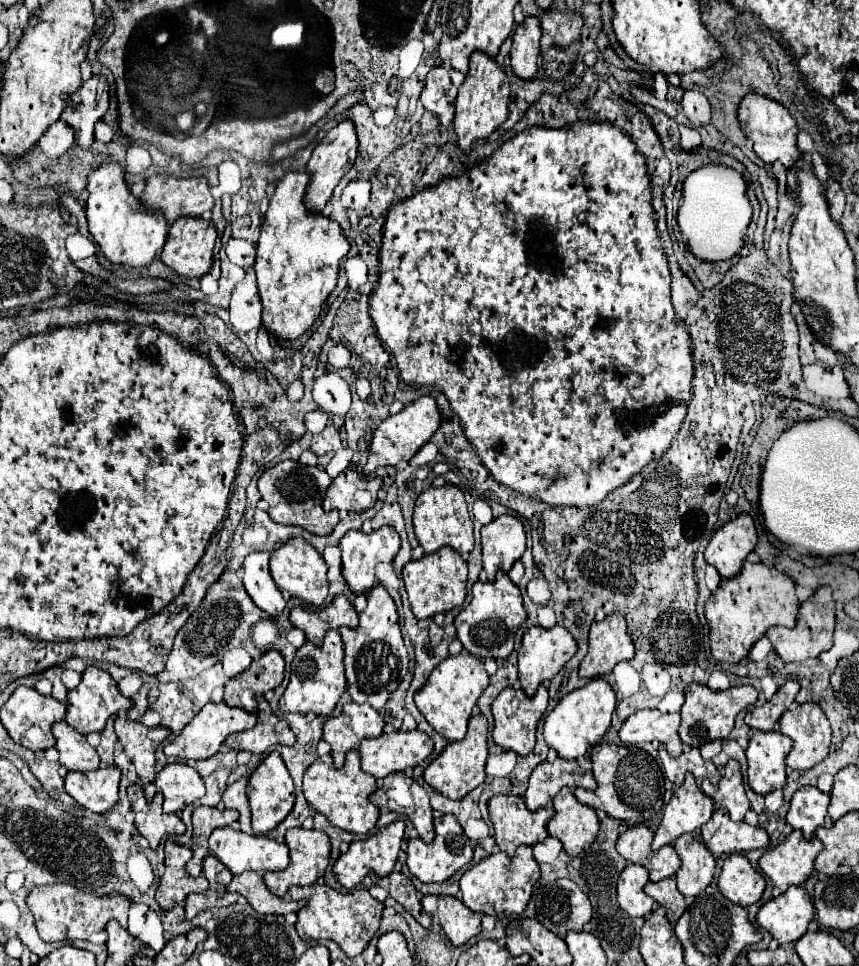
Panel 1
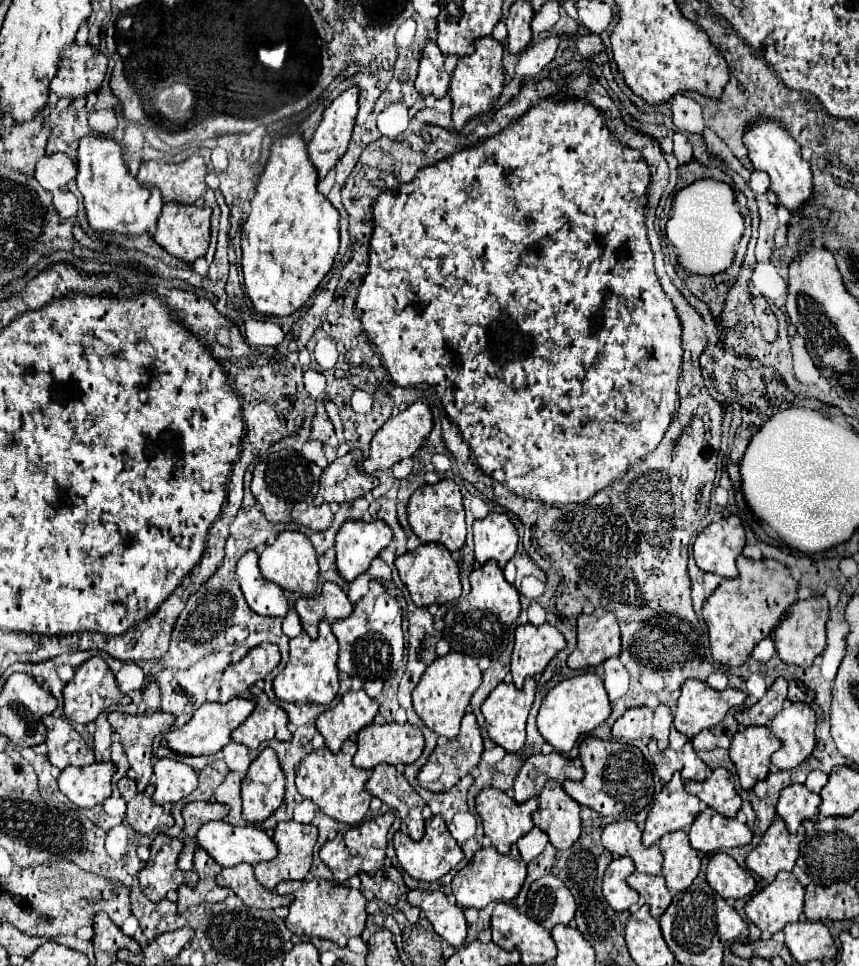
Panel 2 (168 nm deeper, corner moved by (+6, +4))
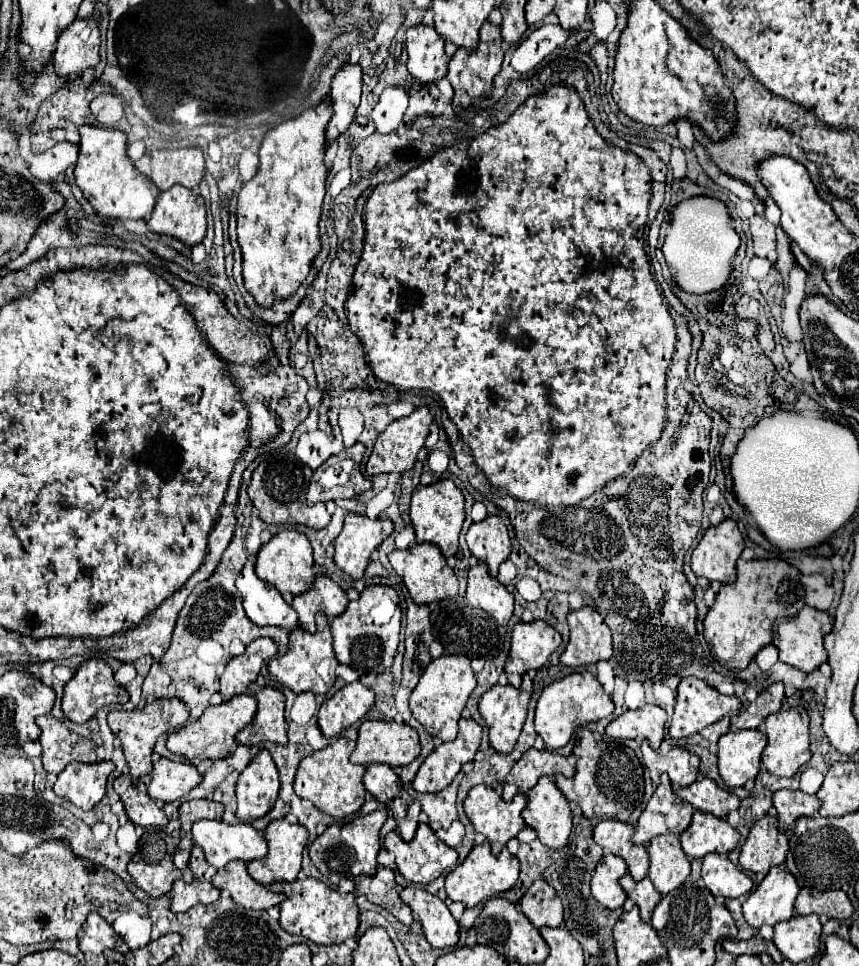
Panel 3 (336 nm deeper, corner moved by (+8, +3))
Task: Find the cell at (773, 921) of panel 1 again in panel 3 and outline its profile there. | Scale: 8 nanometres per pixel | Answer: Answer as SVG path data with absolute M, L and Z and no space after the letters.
M773 866L755 892L743 902L745 922L753 928L761 928L789 920L795 914L793 902L797 894L799 886L791 872L785 866Z

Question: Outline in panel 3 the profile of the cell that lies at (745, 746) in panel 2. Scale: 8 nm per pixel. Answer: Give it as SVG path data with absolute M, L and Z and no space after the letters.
M731 730L719 738L717 746L719 774L727 786L735 788L753 780L759 772L767 738L761 730Z

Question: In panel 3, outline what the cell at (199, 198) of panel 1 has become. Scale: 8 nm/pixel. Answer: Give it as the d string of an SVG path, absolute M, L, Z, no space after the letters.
M201 148L151 150L135 162L135 168L149 176L159 190L167 190L173 184L195 188L203 178L205 156Z

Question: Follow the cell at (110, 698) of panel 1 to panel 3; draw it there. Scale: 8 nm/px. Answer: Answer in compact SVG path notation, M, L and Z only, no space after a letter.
M91 658L91 660L85 660L79 666L79 670L75 672L75 676L65 684L61 708L71 722L81 724L81 722L87 722L89 718L93 718L99 708L103 708L107 704L119 704L119 702L121 702L119 700L119 684L113 678L113 670L101 658Z

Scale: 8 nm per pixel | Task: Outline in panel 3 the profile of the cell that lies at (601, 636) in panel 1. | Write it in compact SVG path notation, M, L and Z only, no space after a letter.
M591 606L571 610L567 614L567 624L571 628L571 638L561 654L561 664L585 666L611 658L611 632L597 610Z

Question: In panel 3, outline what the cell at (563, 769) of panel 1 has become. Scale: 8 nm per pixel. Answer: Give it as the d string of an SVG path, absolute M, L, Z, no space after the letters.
M531 748L517 760L517 764L507 774L501 796L503 800L511 800L515 794L529 794L529 790L541 776L555 776L555 774L573 776L575 766L571 766L567 758L561 754Z

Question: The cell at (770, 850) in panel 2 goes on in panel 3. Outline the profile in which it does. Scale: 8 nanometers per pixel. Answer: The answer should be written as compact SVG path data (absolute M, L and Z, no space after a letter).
M763 818L749 830L749 836L741 846L739 864L755 874L767 874L771 866L785 862L787 850L789 832L779 832L775 818Z

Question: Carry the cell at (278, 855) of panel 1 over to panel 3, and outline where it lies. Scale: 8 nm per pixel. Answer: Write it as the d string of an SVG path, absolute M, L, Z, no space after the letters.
M197 820L193 824L193 842L205 852L205 860L223 868L231 860L255 860L267 854L265 838L251 824L225 824L223 820Z

